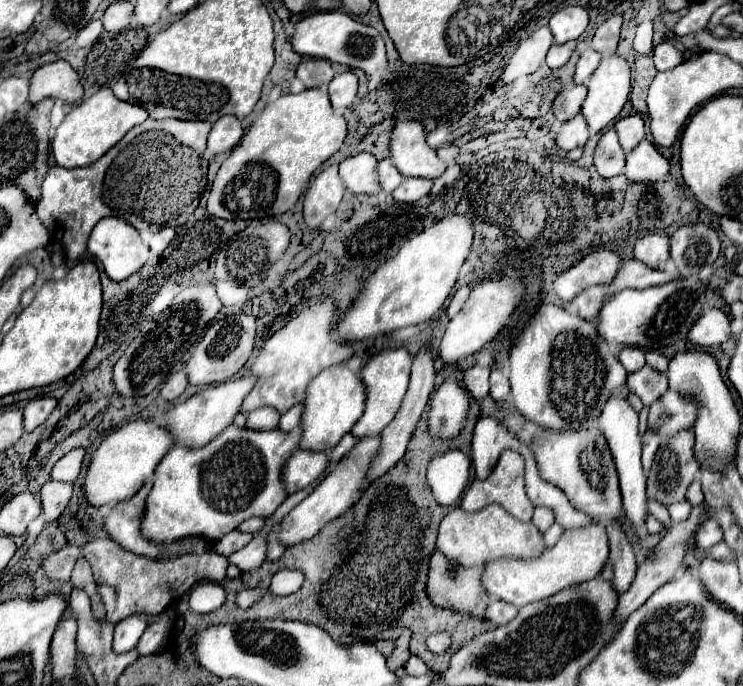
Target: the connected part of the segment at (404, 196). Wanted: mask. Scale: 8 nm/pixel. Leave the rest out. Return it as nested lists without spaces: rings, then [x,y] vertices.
[[[404,178],[402,184],[392,192],[396,202],[416,202],[422,196],[430,194],[432,180],[428,178]]]

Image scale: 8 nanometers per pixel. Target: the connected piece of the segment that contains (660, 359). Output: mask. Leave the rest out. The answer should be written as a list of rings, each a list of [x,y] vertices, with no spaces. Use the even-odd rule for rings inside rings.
[[[648,350],[646,352],[646,364],[658,372],[666,372],[668,370],[668,358],[656,350]]]

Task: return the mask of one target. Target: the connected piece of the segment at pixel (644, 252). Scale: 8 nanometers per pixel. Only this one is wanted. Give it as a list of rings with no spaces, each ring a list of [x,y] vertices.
[[[648,234],[636,242],[634,258],[654,270],[666,270],[666,262],[670,258],[668,242],[670,238],[664,234]]]

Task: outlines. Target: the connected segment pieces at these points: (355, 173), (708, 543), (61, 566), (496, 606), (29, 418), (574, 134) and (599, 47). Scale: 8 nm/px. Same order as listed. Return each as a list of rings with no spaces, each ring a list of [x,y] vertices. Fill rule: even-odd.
[[[362,152],[340,162],[340,178],[344,188],[350,194],[380,194],[380,186],[376,186],[376,162],[360,162],[364,158],[374,156]]]
[[[706,518],[700,522],[698,532],[694,532],[694,544],[698,550],[708,552],[714,544],[722,542],[722,530],[720,524],[714,518]]]
[[[64,546],[58,552],[50,554],[44,562],[42,562],[42,570],[50,580],[58,580],[58,582],[68,582],[70,580],[70,572],[74,568],[74,562],[80,556],[80,548],[76,546]]]
[[[492,600],[492,602],[488,604],[488,608],[486,608],[484,618],[500,626],[500,624],[510,622],[510,620],[516,616],[516,612],[518,612],[518,608],[512,606],[510,602],[504,602],[504,600]]]
[[[42,396],[42,398],[30,400],[26,404],[26,408],[24,408],[24,430],[32,432],[42,422],[46,422],[46,418],[52,414],[56,404],[58,404],[58,400],[50,398],[50,396]]]
[[[576,114],[576,118],[564,122],[560,132],[556,134],[556,146],[564,152],[584,146],[586,140],[588,140],[588,126],[586,126],[586,120],[582,114]]]
[[[614,14],[612,18],[608,18],[594,34],[592,38],[592,48],[596,52],[606,52],[606,54],[614,54],[616,46],[618,46],[618,38],[620,38],[620,28],[622,28],[622,16]]]

